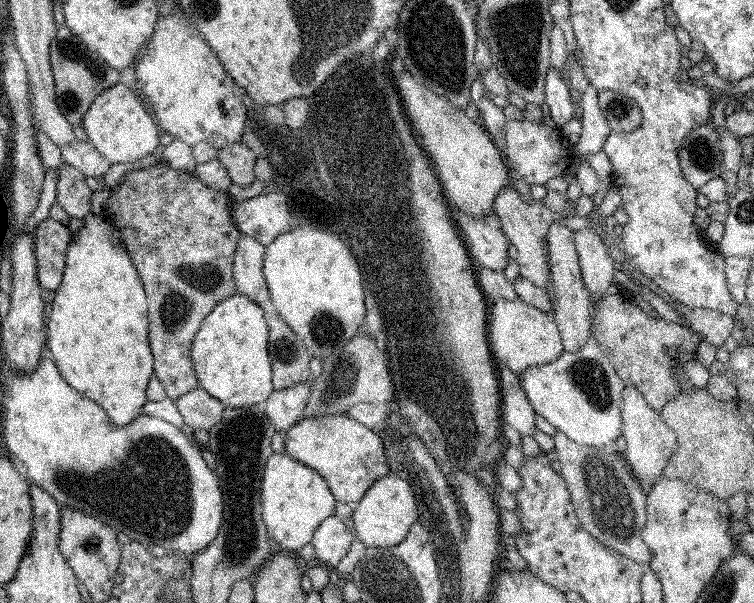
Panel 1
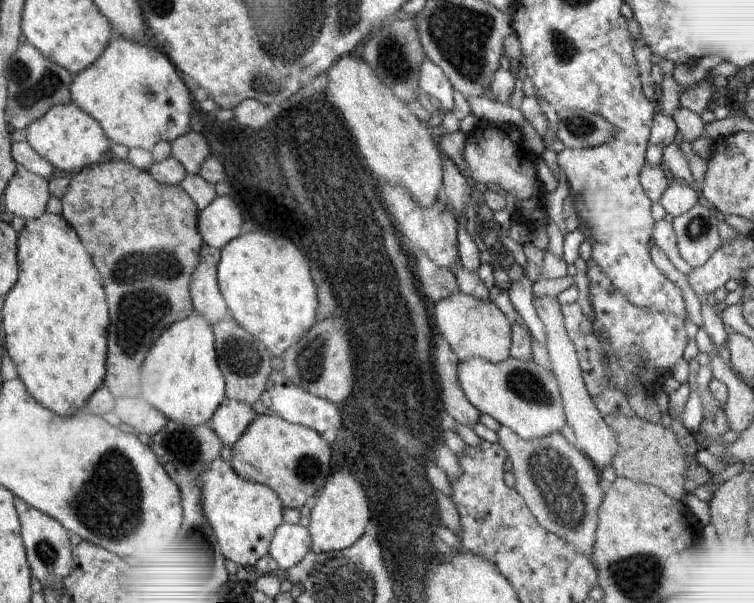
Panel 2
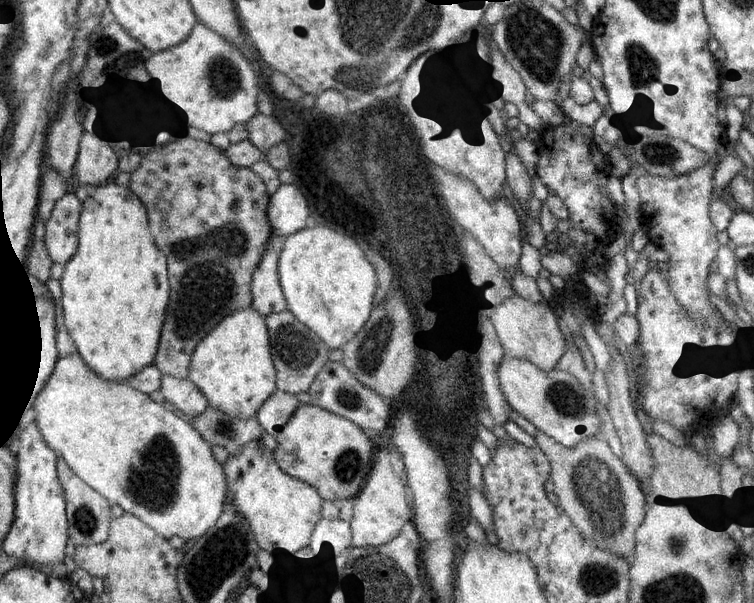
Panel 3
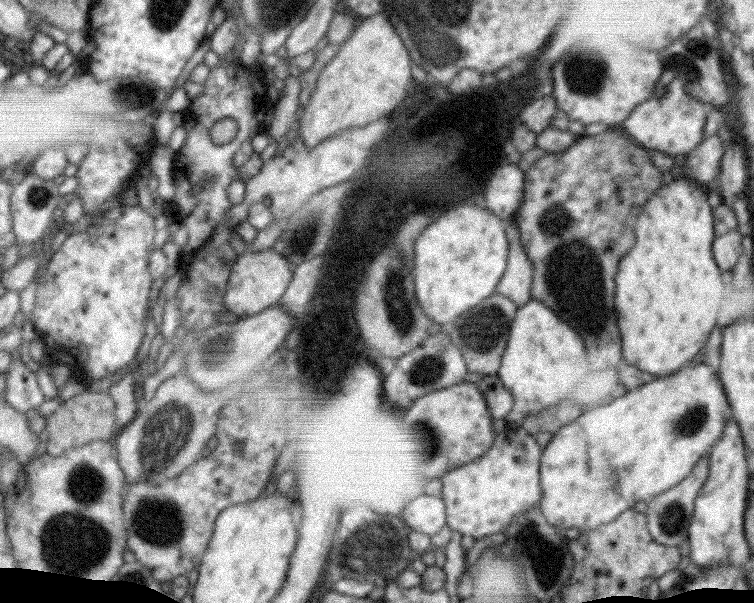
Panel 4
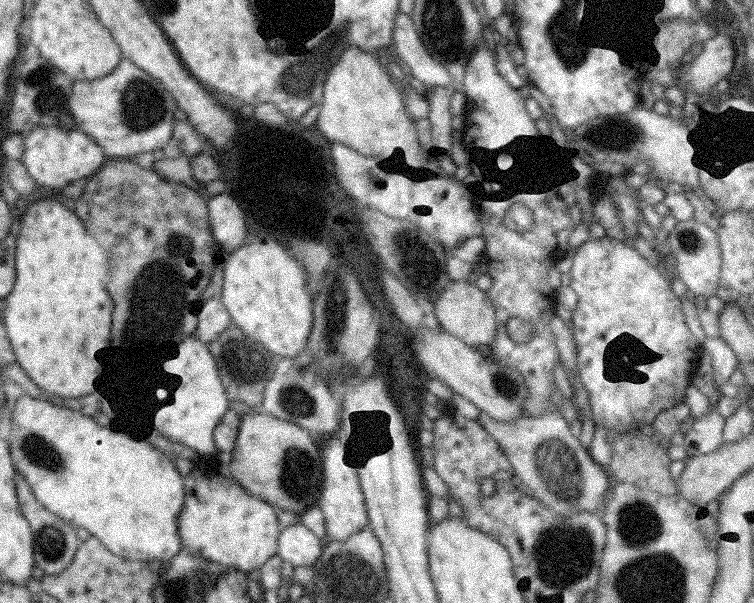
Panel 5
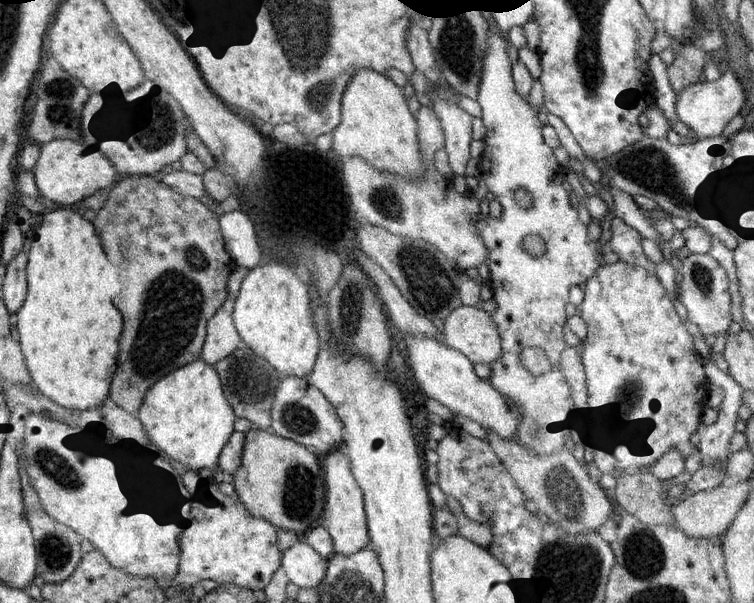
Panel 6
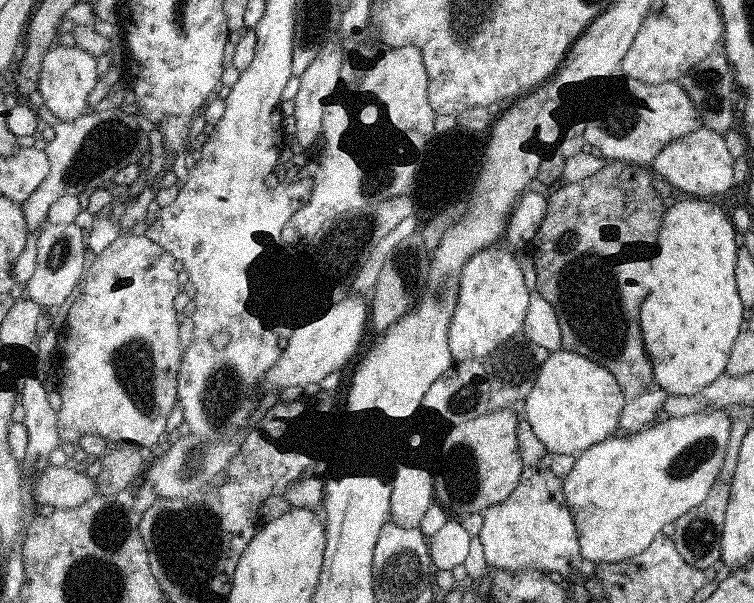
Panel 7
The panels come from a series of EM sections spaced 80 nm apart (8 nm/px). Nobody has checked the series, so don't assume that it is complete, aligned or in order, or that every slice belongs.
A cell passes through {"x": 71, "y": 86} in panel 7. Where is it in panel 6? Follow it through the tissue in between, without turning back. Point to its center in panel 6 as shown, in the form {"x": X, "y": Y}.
{"x": 706, "y": 108}

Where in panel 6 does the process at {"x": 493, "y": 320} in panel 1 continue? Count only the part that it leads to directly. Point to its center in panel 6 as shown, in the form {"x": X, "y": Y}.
{"x": 473, "y": 333}

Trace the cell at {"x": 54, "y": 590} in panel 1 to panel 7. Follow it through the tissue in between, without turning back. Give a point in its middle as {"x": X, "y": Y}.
{"x": 745, "y": 516}

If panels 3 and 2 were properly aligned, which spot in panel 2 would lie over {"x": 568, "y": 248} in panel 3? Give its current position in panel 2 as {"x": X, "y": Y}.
{"x": 505, "y": 235}

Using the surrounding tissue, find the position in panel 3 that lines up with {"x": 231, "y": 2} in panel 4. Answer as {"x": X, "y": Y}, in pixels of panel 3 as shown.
{"x": 582, "y": 51}

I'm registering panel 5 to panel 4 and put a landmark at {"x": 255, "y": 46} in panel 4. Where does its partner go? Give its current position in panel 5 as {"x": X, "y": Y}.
{"x": 476, "y": 81}

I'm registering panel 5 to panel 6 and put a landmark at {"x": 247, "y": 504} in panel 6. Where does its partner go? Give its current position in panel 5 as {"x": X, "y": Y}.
{"x": 243, "y": 486}

